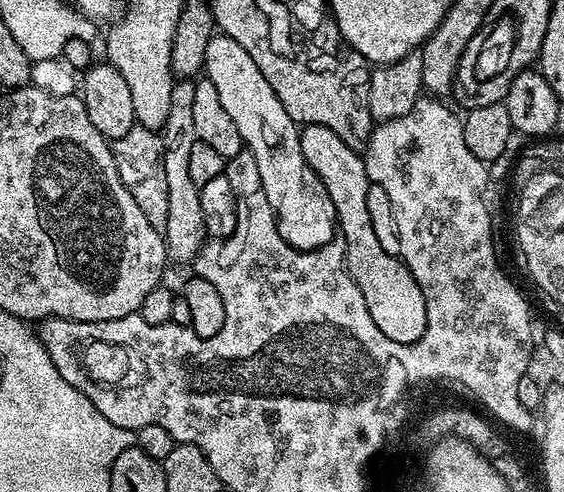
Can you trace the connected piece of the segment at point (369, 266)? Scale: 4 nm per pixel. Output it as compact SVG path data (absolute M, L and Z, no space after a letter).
M308 124L300 131L299 137L305 162L309 162L311 169L321 178L333 202L347 273L353 278L357 290L361 290L361 298L365 298L365 306L369 306L377 330L399 343L417 342L426 328L425 298L403 261L387 254L377 242L366 201L366 192L372 183L367 178L364 157L325 126Z

